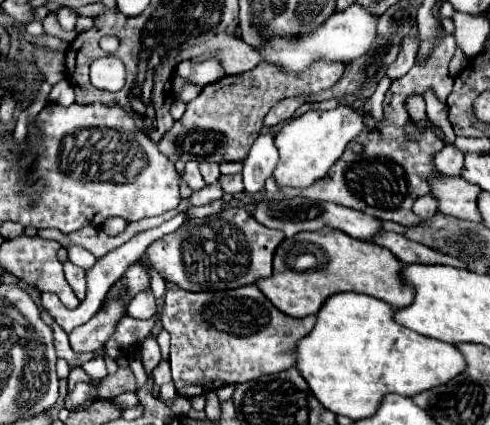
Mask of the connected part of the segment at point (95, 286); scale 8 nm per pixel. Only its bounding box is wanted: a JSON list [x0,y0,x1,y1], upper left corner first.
[41,212,187,334]

